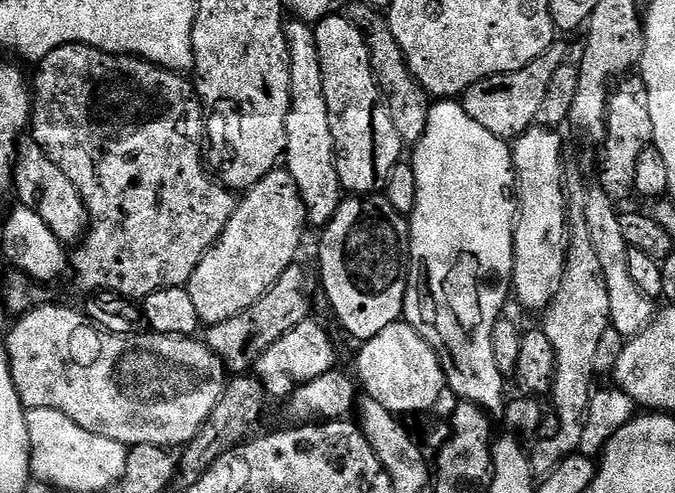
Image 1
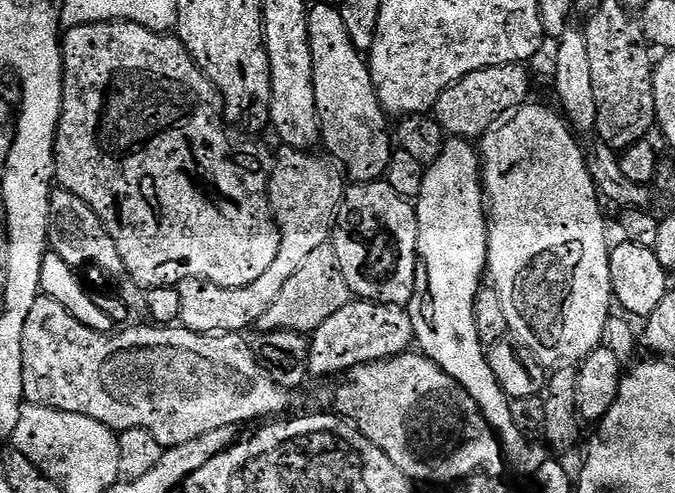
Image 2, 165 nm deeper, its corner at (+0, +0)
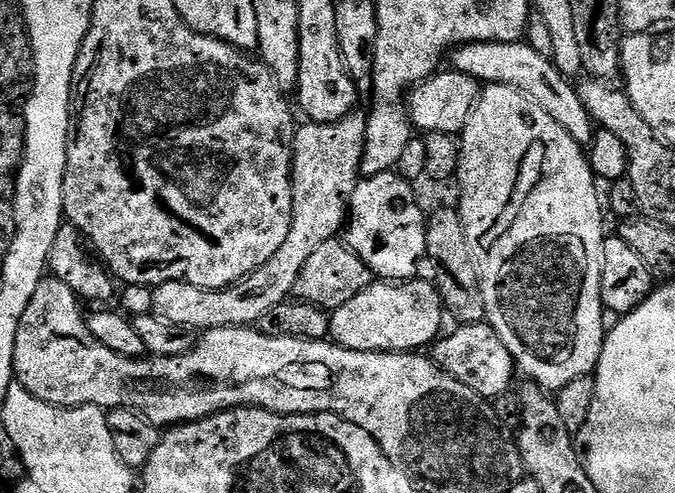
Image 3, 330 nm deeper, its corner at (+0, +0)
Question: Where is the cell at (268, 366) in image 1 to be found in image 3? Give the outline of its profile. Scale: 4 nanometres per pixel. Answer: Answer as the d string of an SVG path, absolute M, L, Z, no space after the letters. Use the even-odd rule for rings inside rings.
M416 278L411 282L373 282L366 290L362 290L362 294L350 298L346 306L331 313L331 339L340 347L355 352L416 352L424 350L424 347L427 349L445 331L443 328L446 309L440 296L440 289L435 283L431 279L420 279Z

